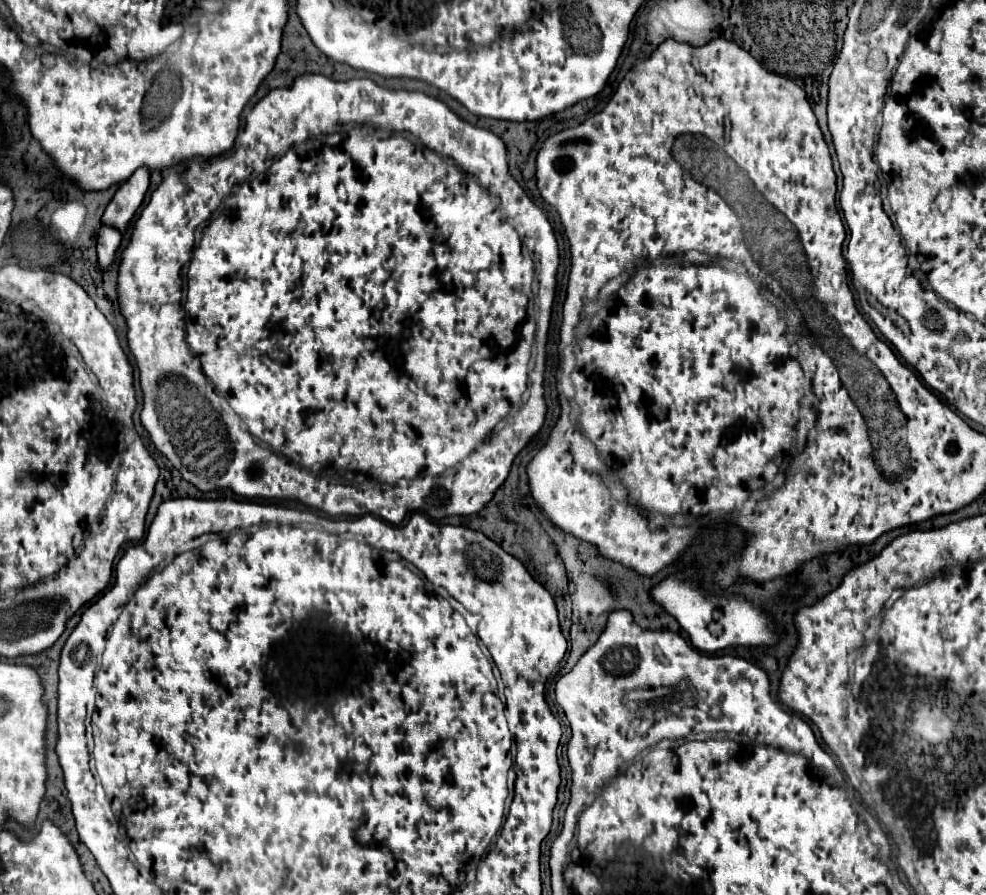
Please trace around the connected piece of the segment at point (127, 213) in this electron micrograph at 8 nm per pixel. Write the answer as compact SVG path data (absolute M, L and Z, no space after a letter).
M137 169L113 195L111 203L107 205L107 209L101 217L101 223L113 225L117 231L125 233L145 197L147 187L149 187L149 171Z

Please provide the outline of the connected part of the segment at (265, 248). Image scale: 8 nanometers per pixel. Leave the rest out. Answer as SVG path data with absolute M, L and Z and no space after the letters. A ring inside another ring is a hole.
M301 75L301 77L297 77L297 79L295 79L295 83L293 83L293 85L291 85L291 87L285 87L285 89L273 89L273 91L269 91L269 93L267 93L267 95L265 95L265 97L263 97L263 99L261 99L261 101L259 101L259 103L257 103L257 105L255 105L255 107L253 107L253 109L251 109L251 108L250 108L250 107L247 107L247 106L246 106L246 107L245 107L245 108L244 108L244 110L243 110L243 112L242 112L242 114L241 114L241 116L240 116L240 126L239 126L239 131L238 131L238 135L237 135L237 137L236 137L236 140L235 140L235 144L234 144L234 147L233 147L233 149L231 149L231 150L230 150L230 151L229 151L229 152L227 152L227 153L225 153L225 154L223 154L223 157L215 157L215 159L201 159L201 158L199 158L199 157L195 157L195 158L193 158L193 159L189 159L189 160L185 160L185 161L183 161L183 162L181 162L181 163L178 163L178 164L177 164L177 165L175 165L175 166L173 166L173 167L170 167L170 168L168 168L168 170L169 170L169 171L171 171L171 172L170 172L170 173L169 173L169 177L167 177L167 179L165 179L165 181L163 181L163 183L161 183L161 185L159 185L159 187L157 187L157 189L155 189L155 193L153 193L153 195L151 195L151 201L149 201L149 205L147 205L147 207L145 207L145 209L143 209L143 211L141 211L141 217L139 217L139 219L137 219L137 223L135 223L135 229L133 229L133 235L131 235L131 241L129 241L129 245L127 245L127 249L125 249L125 251L123 251L123 255L121 255L121 263L119 263L119 279L117 279L117 289L119 289L119 305L121 305L121 313L123 313L123 315L125 315L125 319L127 319L127 327L129 327L129 329L127 329L127 339L129 339L129 349L131 349L131 345L133 345L133 349L135 349L135 351L133 351L133 349L131 349L131 353L135 353L135 359L137 359L137 367L139 367L139 373L141 373L141 377L139 377L139 381L141 381L141 389L143 389L143 401L145 401L145 403L143 403L143 411L141 411L141 423L143 423L143 427L145 427L145 429L147 429L147 431L149 431L149 435L151 435L151 441L153 441L153 443L155 443L155 447L157 447L157 449L159 449L159 451L161 451L161 453L163 453L163 455L165 455L165 457L167 457L167 459L169 459L169 461L171 461L171 463L173 463L173 467L175 467L175 469L179 469L179 473L181 473L181 475L183 475L183 479L185 479L185 481L189 481L189 483L193 483L193 485L195 485L195 487L197 487L197 489L201 489L201 491L215 491L215 489L225 489L225 487L229 487L229 489L233 489L233 493L237 493L237 495L241 495L241 497L245 497L245 499L299 499L299 501L301 501L301 503L305 503L305 505L309 505L309 507L315 507L315 509L321 509L321 511L325 511L325 513L327 513L327 515L331 515L331 517L335 517L335 515L367 515L367 513L371 513L371 515L375 515L375 517L381 517L381 519L385 519L385 521L389 521L389 523L393 523L393 525L399 525L399 523L401 523L401 521L403 521L403 517L405 517L405 515L407 515L407 513L411 513L411 511L425 511L425 515L429 515L429 517L431 517L431 519L441 519L441 517L449 517L449 515L471 515L471 513L477 513L477 511L481 511L481 509L483 509L483 507L485 507L485 503L487 503L487 501L491 501L491 497L493 497L493 493L495 493L495 489L497 489L497 487L499 487L499 485L501 485L501 483L503 483L503 481L505 481L505 479L507 479L507 475L509 475L509 469L511 469L511 463L513 463L513 459L515 459L515 455L517 455L517 453L519 453L519 451L521 451L521 449L523 449L523 447L525 447L525 445L527 445L527 441L529 441L529 439L531 439L531 437L533 437L533 435L535 435L535 433L537 433L537 431L539 431L539 429L541 429L541 425L543 425L543 421L545 421L545 401L543 401L543 361L545 361L545 341L547 341L547 329L549 329L549 319L551 319L551 303L553 303L553 295L555 295L555 271L557 271L557 265L559 265L559 249L557 249L557 239L556 239L556 237L555 237L555 233L554 233L554 231L553 231L553 227L552 227L552 226L551 226L551 224L550 224L550 222L549 222L549 220L548 220L548 219L547 219L547 217L546 217L546 215L543 215L543 211L541 211L541 209L539 209L539 207L535 207L535 205L533 205L533 203L531 203L531 199L529 199L529 197L527 197L527 195L525 195L525 191L523 191L523 189L521 189L521 187L519 187L519 183L517 183L517 181L515 181L515 179L513 179L513 177L511 177L511 175L509 175L509 169L507 169L507 151L505 151L505 145L503 145L503 141L501 141L501 139L499 139L499 137L497 137L497 135L493 135L493 133L491 133L491 131L485 131L485 129L479 129L479 127L473 127L473 125L469 125L469 123L465 123L465 121L463 121L463 119L461 119L461 117L459 117L459 115L455 115L455 113L453 113L453 111L451 111L451 109L449 109L449 107L447 107L447 105L445 105L445 103L443 103L443 101L439 101L439 99L433 99L433 97L429 97L429 95L425 95L425 93L417 93L417 91L391 91L391 89L385 89L385 87L379 87L379 85L377 85L377 83L373 83L373 81L371 81L371 79L351 79L351 81L331 81L331 79L327 79L327 77L323 77L323 75ZM331 127L335 127L335 131L333 131L333 133L329 133L329 135L327 135L327 131L329 131L329 129L331 129ZM391 131L405 131L405 133L411 133L411 135L413 135L413 137L417 137L417 139L413 139L413 141L409 141L409 139L405 139L405 135L391 135ZM443 157L451 157L451 159L453 159L453 161L455 161L455 163L457 163L457 165L459 165L459 167L461 167L461 169L463 169L463 171L465 171L465 173L469 173L469 175L463 175L463 171L459 171L459 167L455 167L455 163L451 163L451 159L443 159ZM213 211L217 211L217 217L213 217L213 219L211 219L211 221L209 221L209 223L207 223L207 225L205 225L205 227L203 227L203 237L201 237L201 241L199 241L199 245L197 245L197 247L195 247L195 227L199 227L199 225L201 225L201 223L205 223L205 222L206 222L206 221L208 221L208 220L209 220L209 217L211 217L211 215L213 215ZM187 263L189 263L189 271L187 271L187 303L185 303L185 309L184 309L184 307L183 307L183 304L182 304L182 303L183 303L183 302L182 302L182 299L181 299L181 298L182 298L182 295L183 295L183 285L185 285L185 277L183 277L183 273L181 273L181 269L183 269L183 267L185 267L185 265L187 265Z

